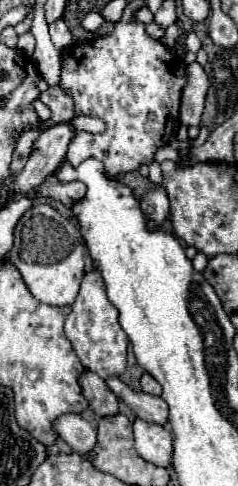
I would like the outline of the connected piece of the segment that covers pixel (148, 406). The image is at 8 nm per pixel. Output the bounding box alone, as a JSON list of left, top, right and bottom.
[106,377,168,425]

